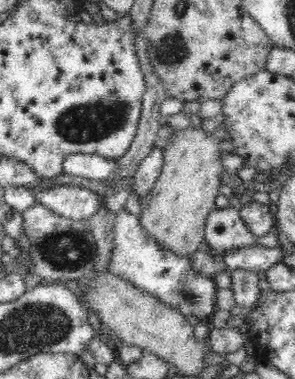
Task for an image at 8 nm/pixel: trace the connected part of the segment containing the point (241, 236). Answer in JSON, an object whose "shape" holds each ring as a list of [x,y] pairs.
{"shape":[[[226,205],[214,207],[205,218],[205,244],[218,251],[256,244],[256,237],[244,224],[239,210]]]}

